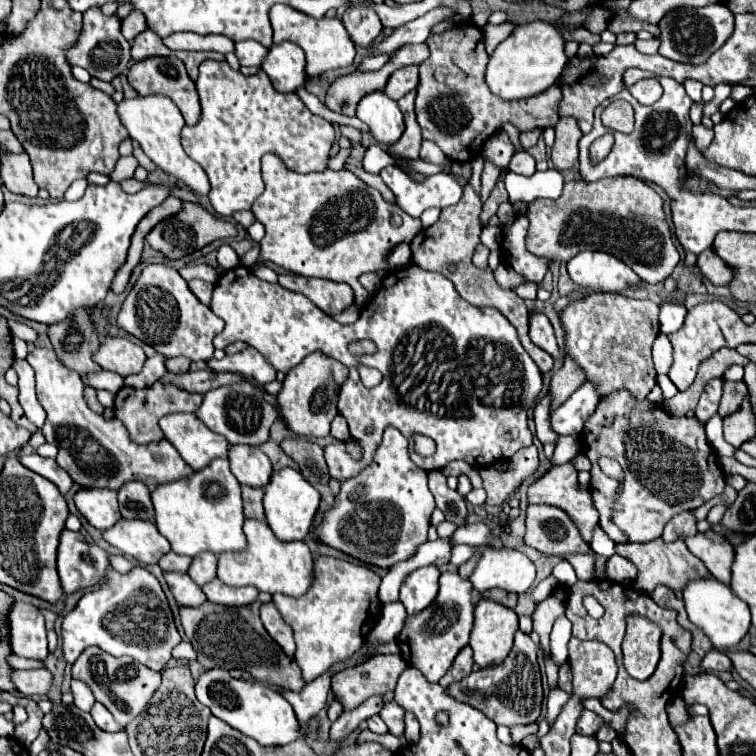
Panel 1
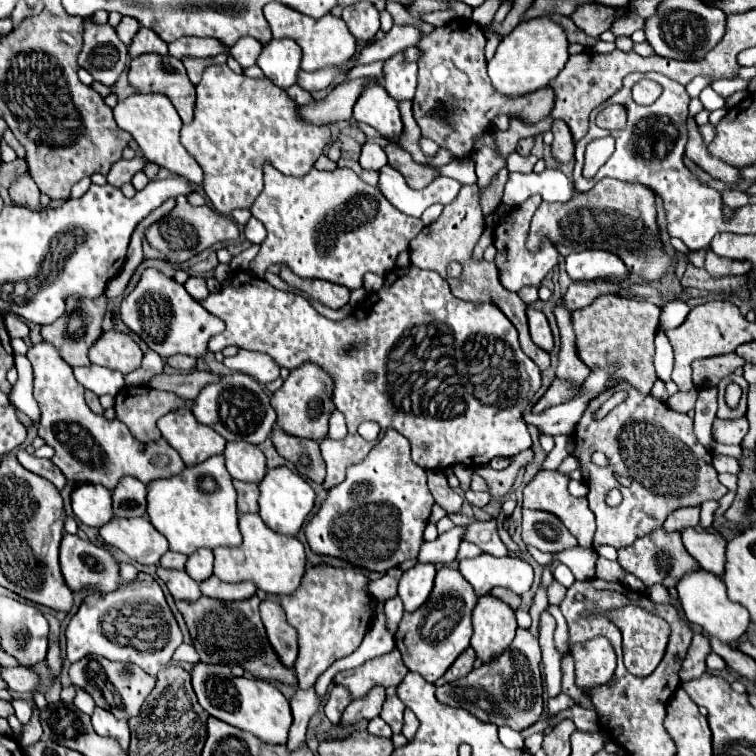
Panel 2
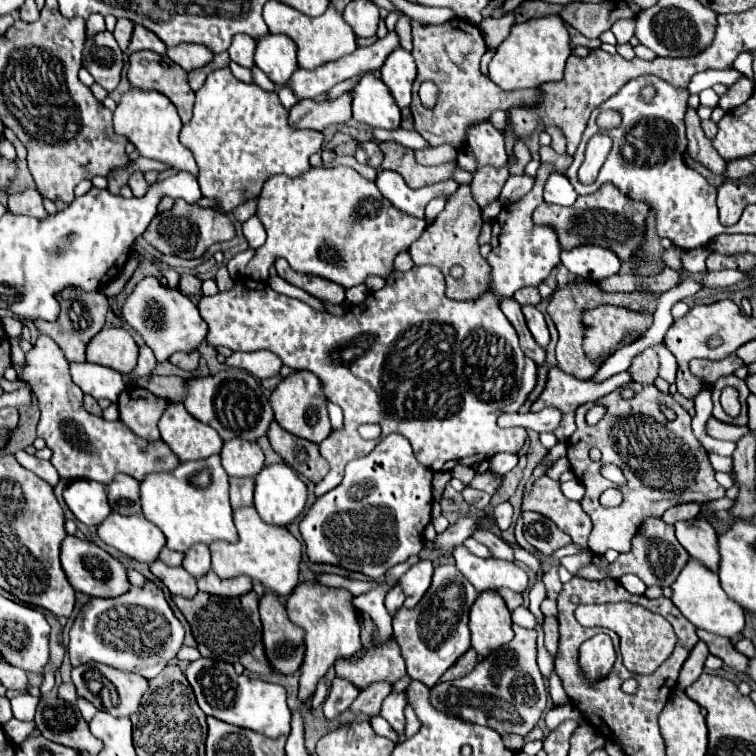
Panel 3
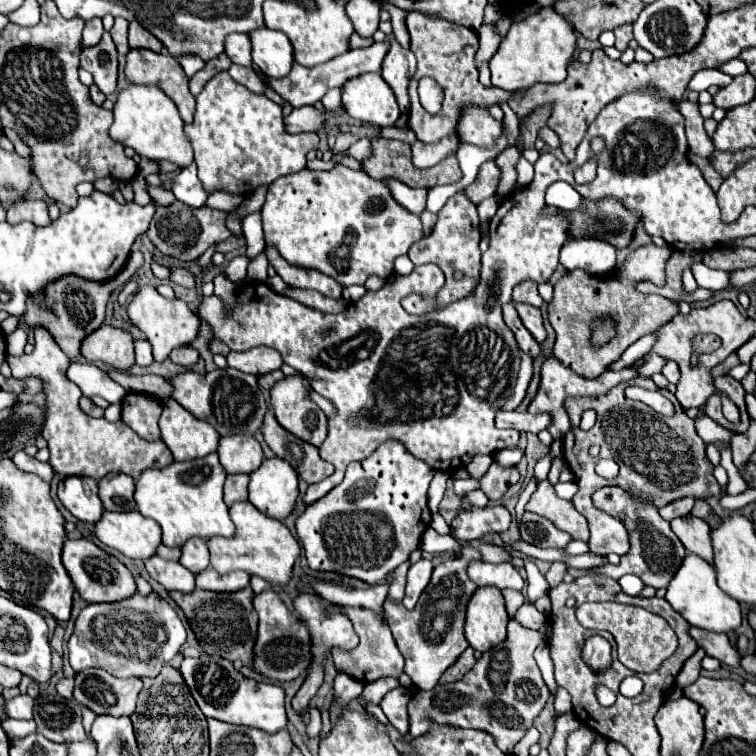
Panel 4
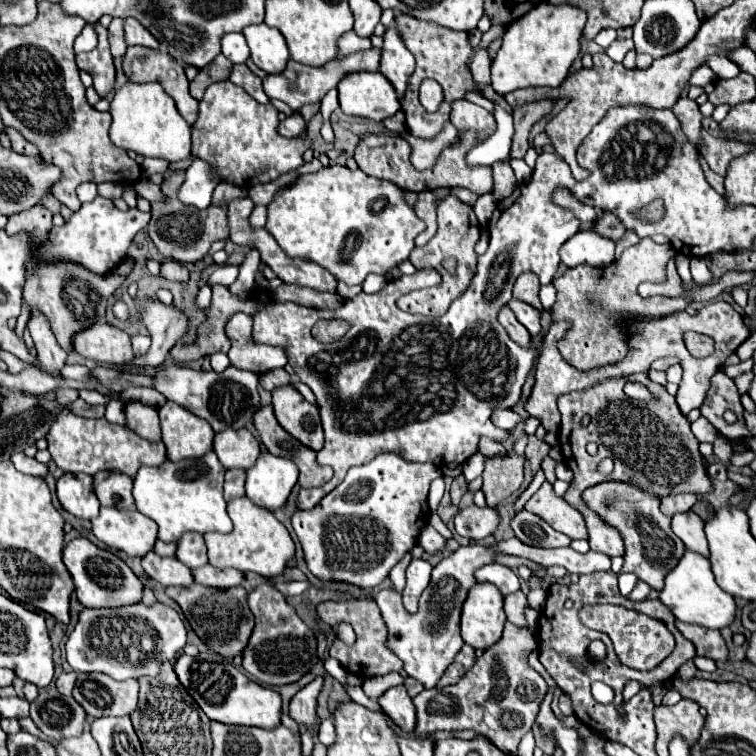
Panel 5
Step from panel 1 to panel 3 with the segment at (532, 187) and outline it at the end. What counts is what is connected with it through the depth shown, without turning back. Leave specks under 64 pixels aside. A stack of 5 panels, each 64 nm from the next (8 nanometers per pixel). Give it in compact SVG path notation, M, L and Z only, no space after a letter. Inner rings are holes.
M552 172L548 176L548 180L544 182L544 202L570 206L570 204L574 204L576 198L578 198L578 194L564 174L560 174L560 172L554 174ZM526 174L510 176L508 182L504 184L504 190L502 190L502 194L500 194L498 200L500 200L504 206L514 204L514 202L522 200L524 194L528 194L534 184L536 184L536 178L532 178L532 176L526 176Z

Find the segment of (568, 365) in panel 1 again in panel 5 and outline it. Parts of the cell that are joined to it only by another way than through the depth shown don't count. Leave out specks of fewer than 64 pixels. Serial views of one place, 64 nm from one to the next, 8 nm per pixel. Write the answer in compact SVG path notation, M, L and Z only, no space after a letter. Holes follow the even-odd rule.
M642 238L636 246L624 250L622 258L610 264L606 270L592 266L576 266L566 270L564 276L552 284L558 292L554 302L554 322L568 322L570 330L558 340L562 358L578 370L594 370L606 364L614 364L626 356L628 348L628 322L638 318L666 318L688 306L688 300L652 296L642 298L636 291L643 281L663 282L666 264L676 254L671 244L656 244L650 238Z

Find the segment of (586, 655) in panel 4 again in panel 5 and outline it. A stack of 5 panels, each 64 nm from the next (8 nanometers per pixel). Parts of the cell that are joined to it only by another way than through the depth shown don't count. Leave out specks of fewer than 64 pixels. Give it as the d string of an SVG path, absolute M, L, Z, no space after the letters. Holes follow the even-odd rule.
M592 640L588 646L588 658L592 662L604 662L606 658L606 644L602 640Z

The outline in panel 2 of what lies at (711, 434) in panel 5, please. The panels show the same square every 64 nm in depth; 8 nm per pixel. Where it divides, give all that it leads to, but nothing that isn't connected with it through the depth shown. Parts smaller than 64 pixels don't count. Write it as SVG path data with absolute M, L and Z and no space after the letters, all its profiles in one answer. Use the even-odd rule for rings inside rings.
M736 418L736 420L714 420L714 438L722 444L740 444L742 438L748 434L748 418Z

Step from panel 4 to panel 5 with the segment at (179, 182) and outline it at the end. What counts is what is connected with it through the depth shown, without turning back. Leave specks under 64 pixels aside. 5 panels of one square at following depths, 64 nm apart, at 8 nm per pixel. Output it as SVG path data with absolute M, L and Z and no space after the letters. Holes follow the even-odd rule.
M198 158L192 160L190 168L186 170L186 178L182 186L178 188L182 202L186 202L188 206L196 206L196 208L210 206L210 198L218 182L210 182L208 170L210 166L206 166L206 162L198 162Z

